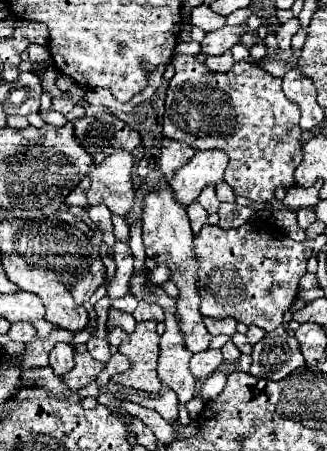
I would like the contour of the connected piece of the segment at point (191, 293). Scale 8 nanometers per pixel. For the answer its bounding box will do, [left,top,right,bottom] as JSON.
[143,182,211,352]

